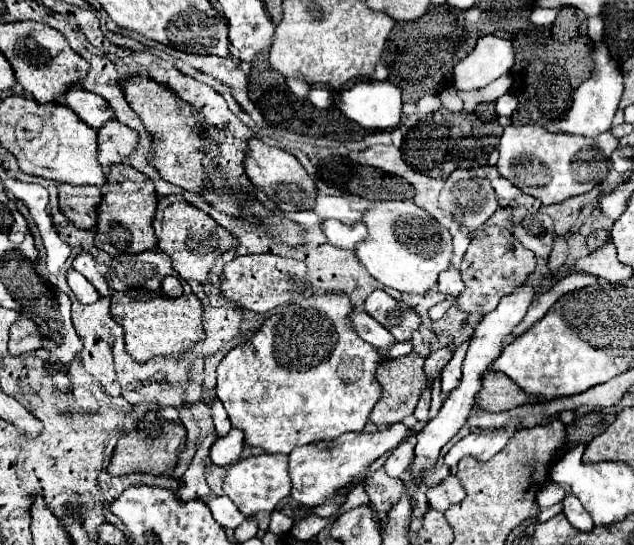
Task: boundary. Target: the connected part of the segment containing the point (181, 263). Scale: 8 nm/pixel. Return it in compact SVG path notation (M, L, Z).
M182 195L158 197L158 207L156 207L156 217L154 217L152 227L154 227L154 235L158 239L158 249L172 259L174 271L184 281L194 279L198 283L206 283L208 273L210 273L218 253L224 253L224 251L236 247L236 243L238 243L238 239L230 231L220 227L204 211L186 203Z

